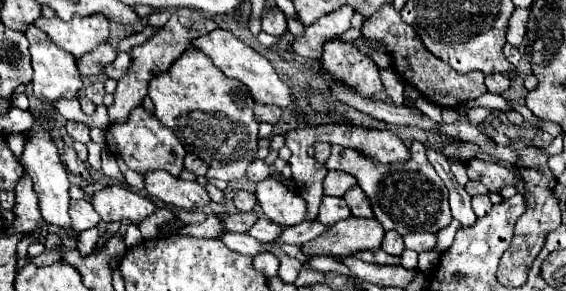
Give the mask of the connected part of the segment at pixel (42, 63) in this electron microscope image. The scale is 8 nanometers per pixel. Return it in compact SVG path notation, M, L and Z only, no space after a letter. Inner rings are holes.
M28 26L26 30L26 38L30 42L30 54L32 54L32 68L34 68L34 94L38 100L46 102L46 104L54 104L62 98L76 98L80 88L82 88L82 76L78 72L76 66L76 58L72 58L72 54L68 54L66 50L58 48L48 34L44 34L42 30L38 30L36 26Z

